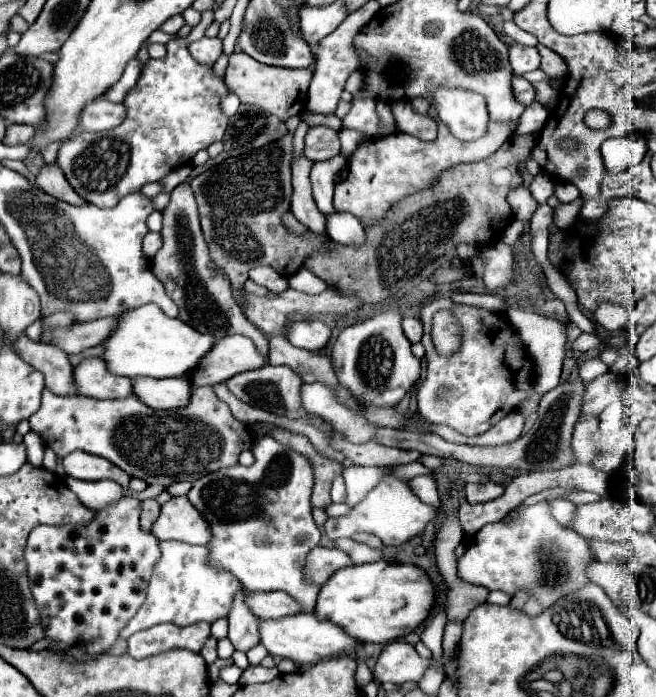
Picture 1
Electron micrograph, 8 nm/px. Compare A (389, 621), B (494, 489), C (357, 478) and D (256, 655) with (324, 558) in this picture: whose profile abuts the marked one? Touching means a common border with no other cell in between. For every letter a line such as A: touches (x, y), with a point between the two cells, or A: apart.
A: touches (336, 571)
B: apart
C: apart
D: apart

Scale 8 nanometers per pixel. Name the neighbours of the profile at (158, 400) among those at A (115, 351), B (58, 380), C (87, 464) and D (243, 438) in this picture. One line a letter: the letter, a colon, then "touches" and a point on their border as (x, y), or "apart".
A: touches (162, 378)
B: apart
C: apart
D: touches (164, 409)

